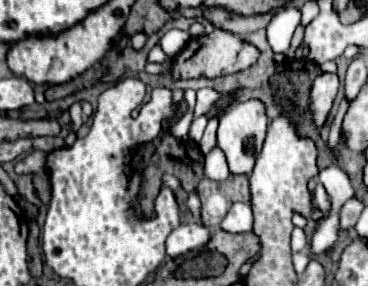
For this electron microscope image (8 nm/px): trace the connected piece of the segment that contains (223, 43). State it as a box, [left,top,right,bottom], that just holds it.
[172,29,260,79]

